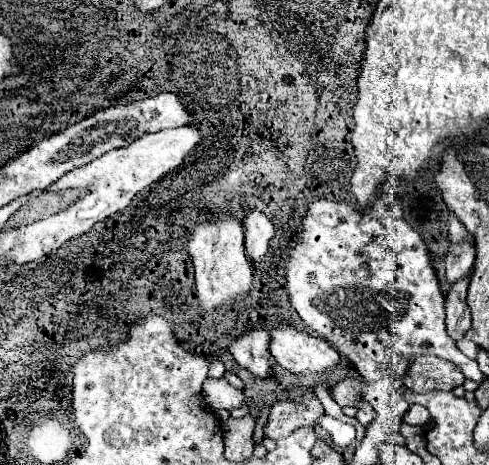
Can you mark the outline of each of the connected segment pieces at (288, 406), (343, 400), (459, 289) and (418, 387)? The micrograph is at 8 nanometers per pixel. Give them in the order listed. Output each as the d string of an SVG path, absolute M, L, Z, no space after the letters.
M306 389L300 397L294 397L300 401L278 401L272 405L268 423L264 427L264 433L270 439L280 439L284 435L290 435L298 427L312 427L314 421L324 415L324 409L312 389Z
M348 377L340 383L336 383L332 389L330 389L330 397L340 405L340 407L346 407L346 405L354 405L354 399L362 399L362 391L360 391L360 385L362 381L358 377Z
M470 273L460 279L460 283L452 283L448 293L446 293L446 327L448 335L452 339L464 337L464 333L470 327L470 309L466 305L466 291L468 291L468 279Z
M416 355L408 359L408 371L404 377L400 377L404 387L416 391L416 393L426 393L426 391L452 391L456 385L464 383L462 371L440 357L434 355Z

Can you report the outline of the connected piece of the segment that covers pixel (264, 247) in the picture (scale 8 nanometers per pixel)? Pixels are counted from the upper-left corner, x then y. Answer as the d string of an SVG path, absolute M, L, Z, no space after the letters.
M248 209L244 213L244 245L246 245L246 255L252 261L262 261L266 251L268 251L268 243L274 237L274 225L270 223L270 219L256 211L256 209Z

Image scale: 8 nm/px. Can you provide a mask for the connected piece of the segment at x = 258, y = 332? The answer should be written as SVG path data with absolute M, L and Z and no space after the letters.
M248 325L248 329L232 341L228 351L236 363L246 367L256 377L268 377L272 373L272 357L268 353L268 331L260 325Z

